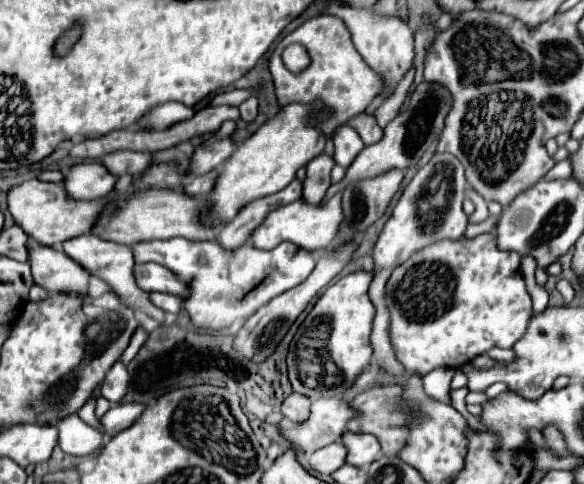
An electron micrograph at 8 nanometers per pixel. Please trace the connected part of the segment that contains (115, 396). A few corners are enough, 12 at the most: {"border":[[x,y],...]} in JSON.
{"border":[[117,360],[107,372],[101,394],[119,404],[127,394],[129,374]]}

